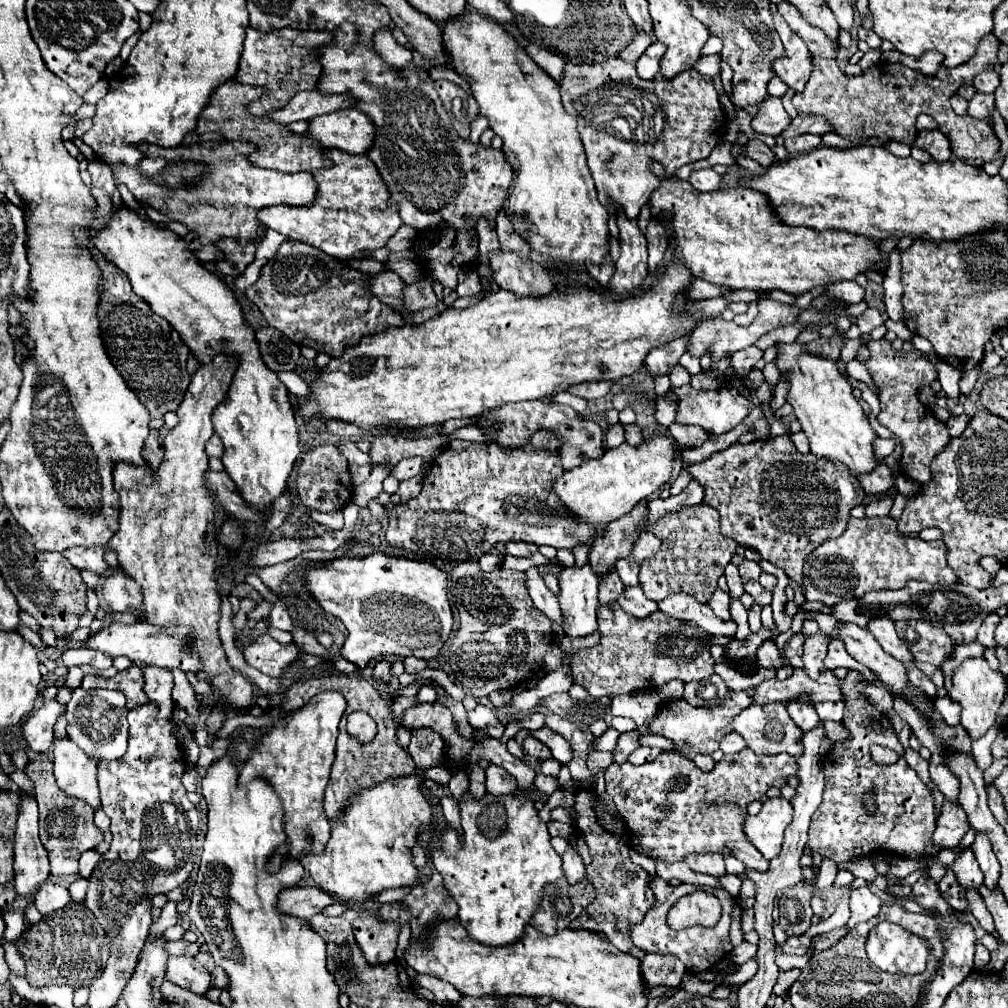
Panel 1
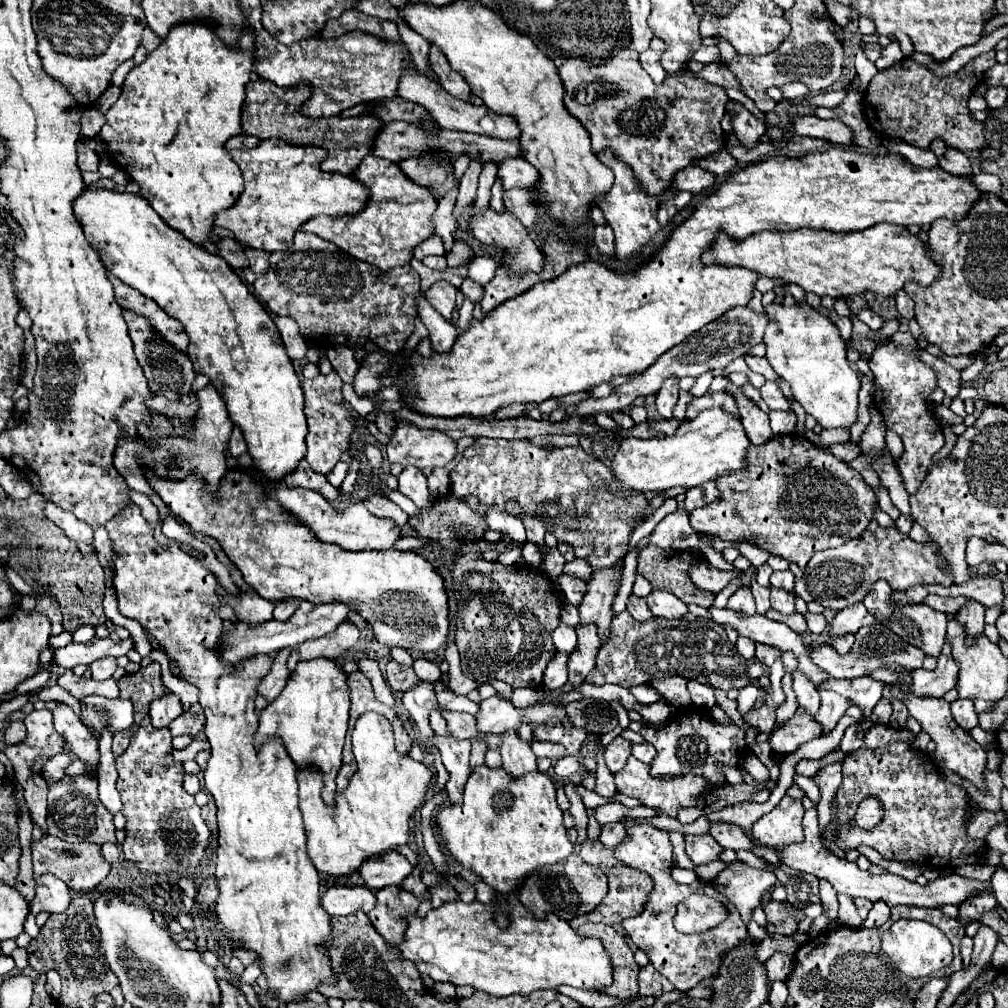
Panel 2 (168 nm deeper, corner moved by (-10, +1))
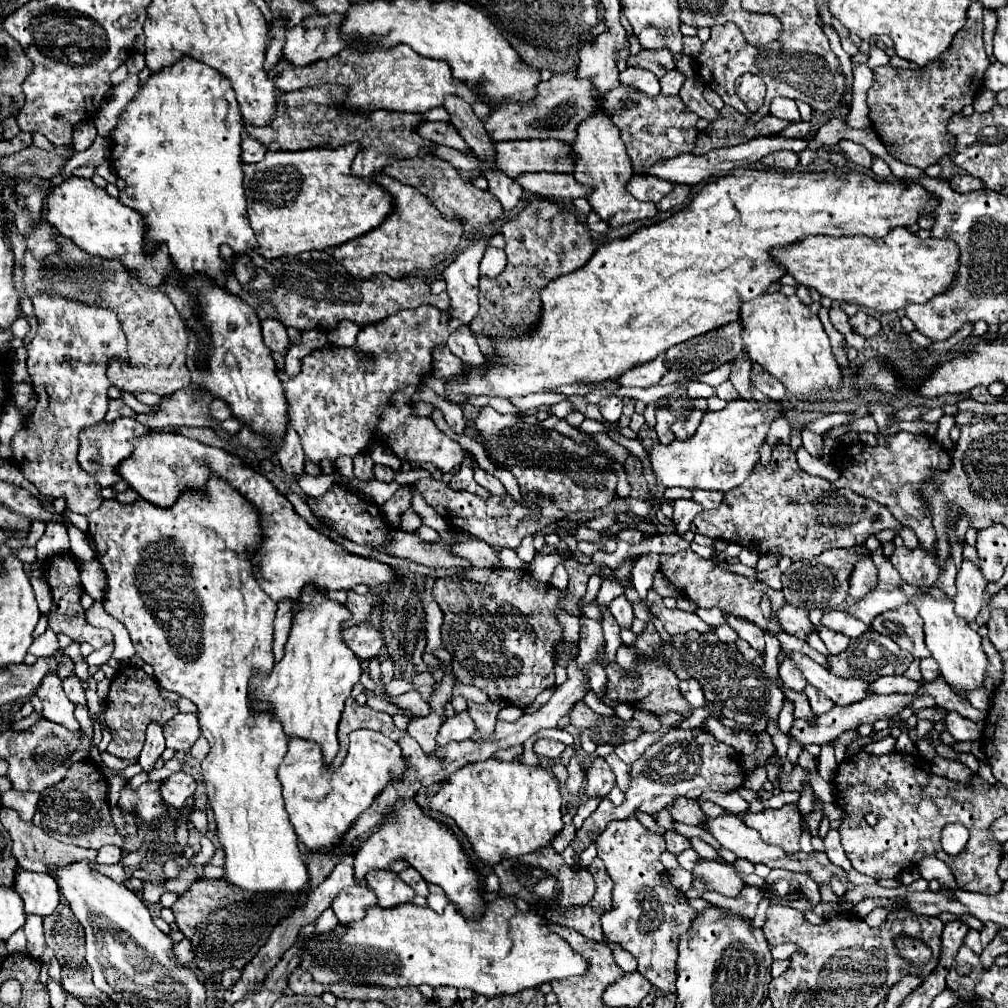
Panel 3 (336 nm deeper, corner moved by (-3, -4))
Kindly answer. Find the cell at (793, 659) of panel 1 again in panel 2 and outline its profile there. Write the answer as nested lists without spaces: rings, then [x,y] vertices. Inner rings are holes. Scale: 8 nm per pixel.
[[[872,624],[866,628],[860,628],[856,632],[856,640],[854,646],[848,654],[840,656],[832,646],[828,644],[818,644],[812,648],[812,660],[816,666],[824,668],[832,678],[858,678],[858,676],[868,676],[878,668],[886,668],[892,664],[900,664],[900,666],[910,666],[910,668],[922,668],[922,660],[924,660],[924,652],[904,640],[900,640],[900,636],[888,632],[888,628],[884,628],[882,624]]]

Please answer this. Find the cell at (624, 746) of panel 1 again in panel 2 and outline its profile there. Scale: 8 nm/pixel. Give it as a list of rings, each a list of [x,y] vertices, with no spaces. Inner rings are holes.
[[[620,736],[614,738],[614,742],[604,748],[604,760],[606,760],[606,766],[612,774],[616,774],[618,770],[624,768],[628,756],[630,756],[630,742]]]

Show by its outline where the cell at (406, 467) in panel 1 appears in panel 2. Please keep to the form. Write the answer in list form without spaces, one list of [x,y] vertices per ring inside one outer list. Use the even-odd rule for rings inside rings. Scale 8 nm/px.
[[[404,468],[404,472],[398,476],[398,490],[420,508],[432,504],[432,496],[426,486],[426,476],[418,468]]]

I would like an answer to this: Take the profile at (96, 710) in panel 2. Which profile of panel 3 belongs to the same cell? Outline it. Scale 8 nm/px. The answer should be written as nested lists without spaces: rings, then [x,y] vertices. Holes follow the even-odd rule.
[[[71,677],[71,679],[63,681],[63,689],[65,689],[65,695],[69,697],[71,703],[75,703],[75,705],[83,705],[83,707],[87,705],[85,691],[83,691],[83,687],[81,687],[79,677]]]

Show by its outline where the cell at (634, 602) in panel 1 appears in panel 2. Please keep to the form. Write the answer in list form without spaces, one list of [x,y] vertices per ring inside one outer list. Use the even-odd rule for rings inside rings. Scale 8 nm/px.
[[[652,590],[646,598],[650,610],[654,616],[658,618],[666,618],[666,620],[676,620],[676,618],[684,618],[684,614],[688,612],[686,604],[676,598],[672,592],[668,590]]]

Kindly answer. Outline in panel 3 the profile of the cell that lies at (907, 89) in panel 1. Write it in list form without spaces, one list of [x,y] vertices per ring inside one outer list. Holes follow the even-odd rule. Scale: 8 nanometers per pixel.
[[[975,1],[967,11],[965,27],[961,29],[961,33],[957,33],[957,37],[953,39],[953,45],[947,49],[947,53],[943,53],[935,63],[929,63],[921,69],[899,69],[899,67],[891,67],[891,65],[877,67],[873,71],[875,83],[867,93],[869,95],[867,97],[869,119],[871,119],[875,133],[879,135],[879,139],[883,141],[887,151],[891,153],[891,157],[895,157],[907,165],[927,169],[929,165],[937,163],[941,157],[949,155],[955,147],[955,141],[953,141],[953,135],[947,131],[947,125],[955,113],[959,113],[965,105],[973,103],[975,95],[983,87],[983,75],[989,69],[989,65],[991,65],[991,61],[983,49],[983,5],[981,5],[981,1]]]

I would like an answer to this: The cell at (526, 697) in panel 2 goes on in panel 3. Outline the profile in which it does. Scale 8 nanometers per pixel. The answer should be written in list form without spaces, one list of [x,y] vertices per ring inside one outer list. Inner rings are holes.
[[[469,701],[469,715],[473,717],[477,731],[481,737],[493,737],[493,727],[495,727],[495,719],[497,711],[503,707],[497,703],[487,703],[487,705],[477,705]]]

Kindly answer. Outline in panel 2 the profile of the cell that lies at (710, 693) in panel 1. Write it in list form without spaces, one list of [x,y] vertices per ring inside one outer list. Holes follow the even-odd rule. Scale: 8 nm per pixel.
[[[690,680],[690,682],[688,682],[688,690],[690,690],[692,702],[694,702],[698,708],[710,710],[710,708],[716,704],[714,688],[712,688],[712,686],[704,686],[704,684],[696,682],[696,680]]]

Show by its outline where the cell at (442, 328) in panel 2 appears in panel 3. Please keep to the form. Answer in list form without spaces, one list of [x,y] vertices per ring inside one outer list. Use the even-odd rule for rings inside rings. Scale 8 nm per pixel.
[[[441,345],[441,349],[433,349],[433,373],[439,379],[461,375],[463,373],[463,361],[455,357],[447,345]]]

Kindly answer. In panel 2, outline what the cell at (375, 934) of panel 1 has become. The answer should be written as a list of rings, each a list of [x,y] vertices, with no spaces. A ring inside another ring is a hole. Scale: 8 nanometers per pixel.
[[[386,886],[376,892],[376,898],[376,908],[368,916],[388,944],[396,946],[400,944],[400,938],[404,938],[404,916],[418,910],[420,898],[402,890],[402,886]]]

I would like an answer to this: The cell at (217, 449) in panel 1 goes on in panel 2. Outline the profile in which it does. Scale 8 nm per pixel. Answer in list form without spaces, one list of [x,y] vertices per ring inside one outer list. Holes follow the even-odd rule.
[[[234,426],[234,430],[232,430],[232,436],[230,436],[230,444],[228,446],[230,446],[232,458],[238,458],[238,456],[242,456],[248,450],[246,440],[244,440],[244,436],[242,436],[242,432],[240,432],[238,426]]]

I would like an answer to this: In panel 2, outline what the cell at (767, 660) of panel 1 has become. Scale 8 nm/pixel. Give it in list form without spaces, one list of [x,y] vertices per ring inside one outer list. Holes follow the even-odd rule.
[[[756,644],[756,658],[760,662],[764,662],[766,666],[772,666],[774,660],[780,656],[782,652],[778,648],[772,648],[772,646],[764,646],[764,644]]]

